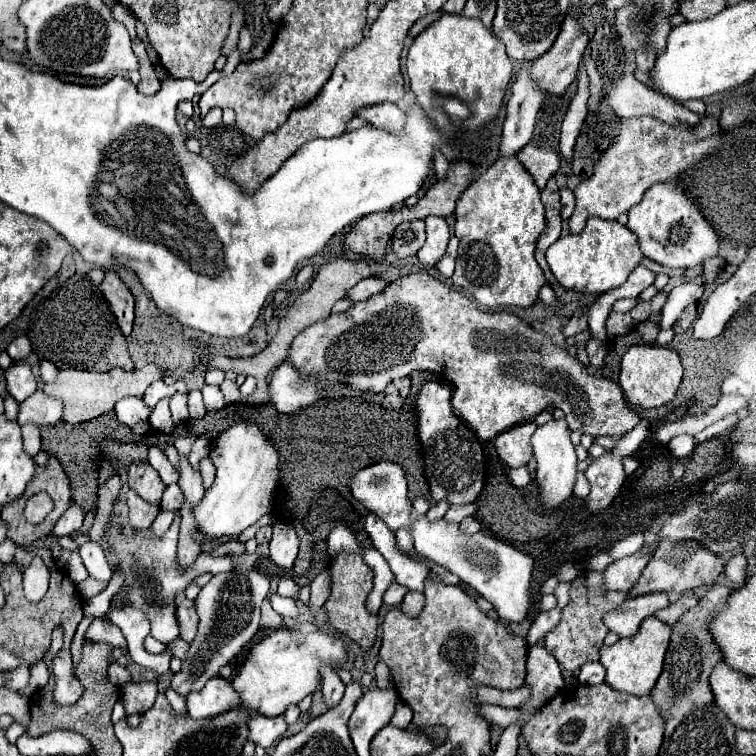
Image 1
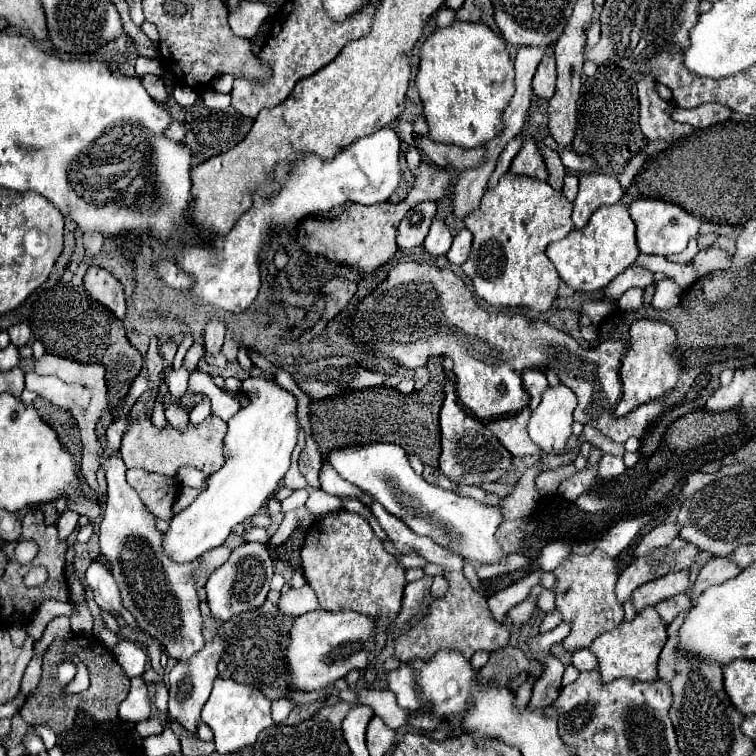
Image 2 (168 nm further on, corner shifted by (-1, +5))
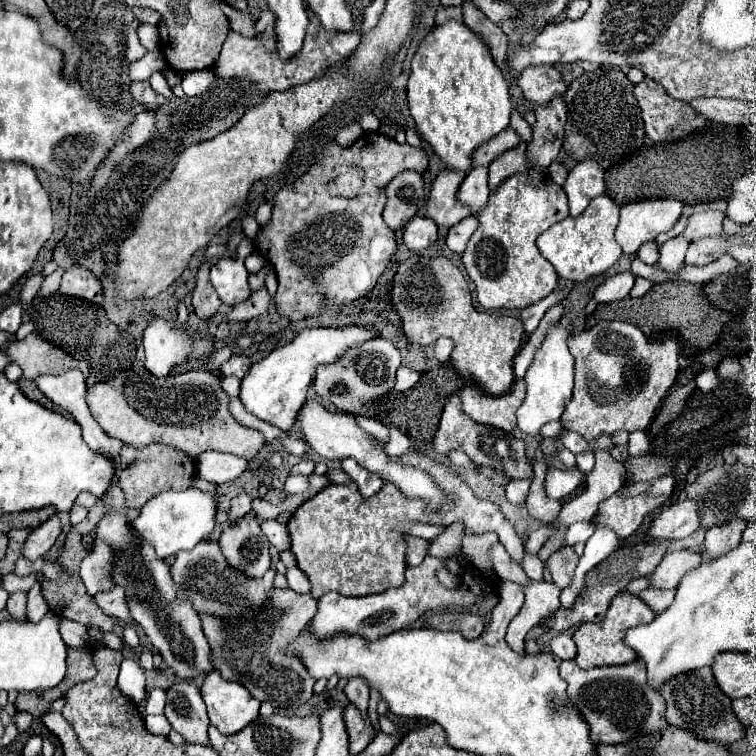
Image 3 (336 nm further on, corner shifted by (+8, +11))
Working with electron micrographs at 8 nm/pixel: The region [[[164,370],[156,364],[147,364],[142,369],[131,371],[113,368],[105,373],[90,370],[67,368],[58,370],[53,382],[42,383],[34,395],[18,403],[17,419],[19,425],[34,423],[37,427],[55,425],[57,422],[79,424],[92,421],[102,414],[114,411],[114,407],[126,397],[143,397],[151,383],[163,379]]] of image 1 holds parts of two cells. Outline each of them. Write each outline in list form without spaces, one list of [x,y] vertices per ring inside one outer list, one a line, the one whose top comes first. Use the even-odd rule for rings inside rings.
[[[147,364],[142,369],[131,371],[122,368],[113,368],[105,373],[90,370],[67,368],[58,370],[53,382],[42,383],[42,391],[45,395],[56,398],[63,405],[64,422],[79,424],[92,421],[102,414],[114,411],[114,407],[126,397],[143,397],[145,390],[151,383],[163,379],[164,370],[156,364]]]
[[[39,388],[34,395],[18,403],[17,419],[19,425],[34,423],[37,427],[55,425],[64,421],[63,405],[56,398],[43,393]]]

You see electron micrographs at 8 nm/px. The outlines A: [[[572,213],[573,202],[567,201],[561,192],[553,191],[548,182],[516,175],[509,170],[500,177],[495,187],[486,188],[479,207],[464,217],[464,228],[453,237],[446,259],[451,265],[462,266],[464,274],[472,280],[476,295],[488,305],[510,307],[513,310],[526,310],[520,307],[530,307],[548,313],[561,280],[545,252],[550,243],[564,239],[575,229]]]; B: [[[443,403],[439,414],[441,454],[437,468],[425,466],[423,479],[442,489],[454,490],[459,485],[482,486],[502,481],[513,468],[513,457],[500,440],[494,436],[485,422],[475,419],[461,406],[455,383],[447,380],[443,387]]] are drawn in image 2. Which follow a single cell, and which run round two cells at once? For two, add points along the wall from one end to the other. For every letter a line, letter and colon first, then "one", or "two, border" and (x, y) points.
A: two, border (464, 228), (471, 234), (471, 244), (468, 254), (461, 265)
B: two, border (438, 467), (447, 478), (458, 485)

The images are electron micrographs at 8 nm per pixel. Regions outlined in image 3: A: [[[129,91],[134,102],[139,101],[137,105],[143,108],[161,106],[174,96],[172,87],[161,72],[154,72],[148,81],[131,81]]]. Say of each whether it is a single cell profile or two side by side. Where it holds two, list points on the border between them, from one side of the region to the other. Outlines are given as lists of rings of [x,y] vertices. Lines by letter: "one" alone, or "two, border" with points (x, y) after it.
A: two, border (148, 80), (149, 84), (167, 99)

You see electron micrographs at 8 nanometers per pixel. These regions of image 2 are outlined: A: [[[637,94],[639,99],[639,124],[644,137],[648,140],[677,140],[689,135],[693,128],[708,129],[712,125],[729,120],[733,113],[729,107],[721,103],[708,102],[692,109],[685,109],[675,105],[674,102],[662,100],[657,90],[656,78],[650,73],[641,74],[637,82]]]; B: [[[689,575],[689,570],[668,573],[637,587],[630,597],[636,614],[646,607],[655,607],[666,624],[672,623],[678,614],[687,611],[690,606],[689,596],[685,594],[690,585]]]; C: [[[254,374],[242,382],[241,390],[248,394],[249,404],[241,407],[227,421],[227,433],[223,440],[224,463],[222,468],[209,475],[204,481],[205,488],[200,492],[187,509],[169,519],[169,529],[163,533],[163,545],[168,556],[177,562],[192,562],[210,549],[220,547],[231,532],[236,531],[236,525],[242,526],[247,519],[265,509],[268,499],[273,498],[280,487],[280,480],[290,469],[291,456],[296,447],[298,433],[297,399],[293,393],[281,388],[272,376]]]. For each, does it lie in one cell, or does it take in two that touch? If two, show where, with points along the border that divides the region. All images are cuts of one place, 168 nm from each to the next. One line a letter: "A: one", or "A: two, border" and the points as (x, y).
A: two, border (676, 105), (668, 112), (669, 115), (677, 122), (687, 123), (692, 128)
B: two, border (684, 593), (681, 592), (669, 596), (654, 606)
C: one

